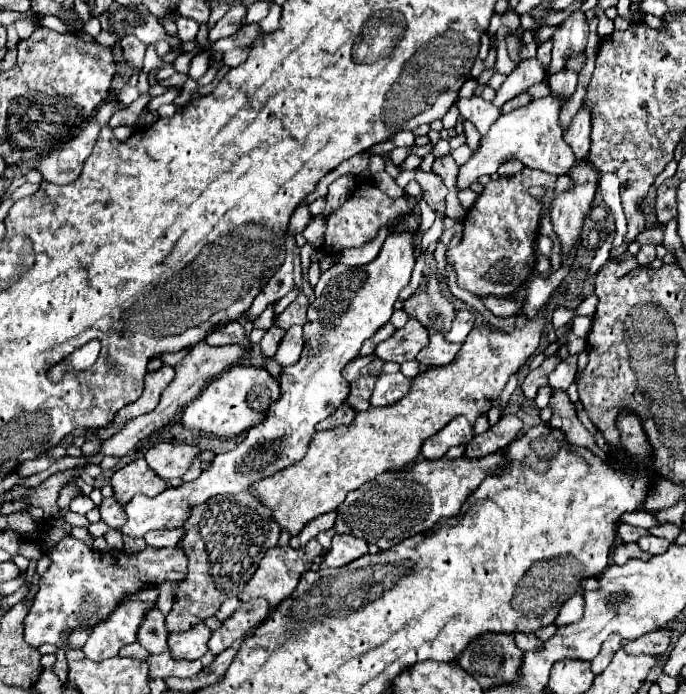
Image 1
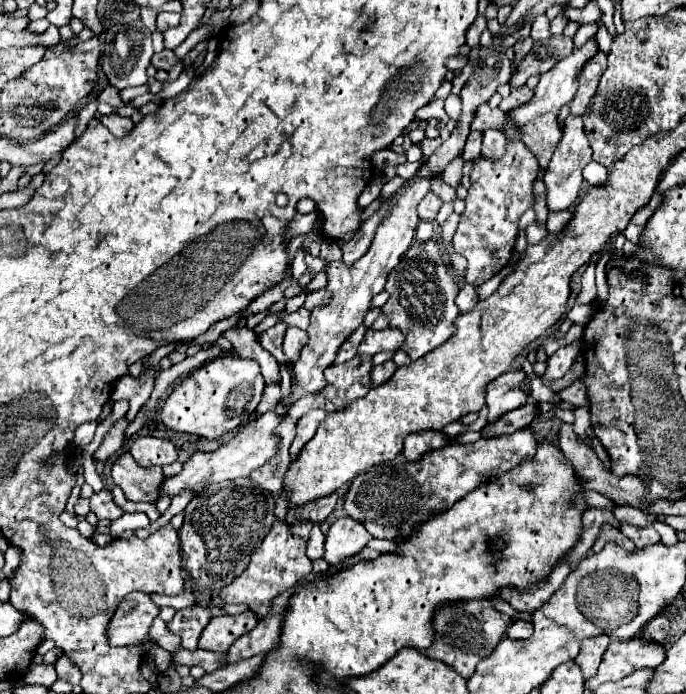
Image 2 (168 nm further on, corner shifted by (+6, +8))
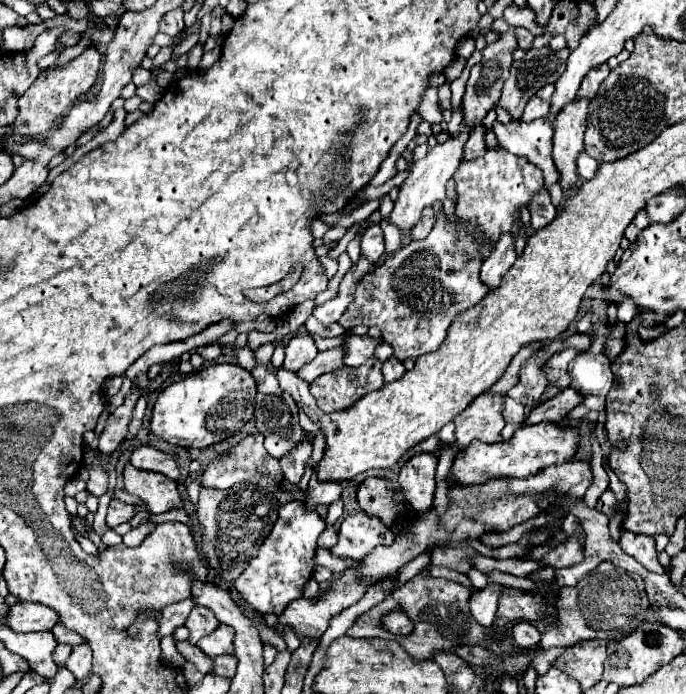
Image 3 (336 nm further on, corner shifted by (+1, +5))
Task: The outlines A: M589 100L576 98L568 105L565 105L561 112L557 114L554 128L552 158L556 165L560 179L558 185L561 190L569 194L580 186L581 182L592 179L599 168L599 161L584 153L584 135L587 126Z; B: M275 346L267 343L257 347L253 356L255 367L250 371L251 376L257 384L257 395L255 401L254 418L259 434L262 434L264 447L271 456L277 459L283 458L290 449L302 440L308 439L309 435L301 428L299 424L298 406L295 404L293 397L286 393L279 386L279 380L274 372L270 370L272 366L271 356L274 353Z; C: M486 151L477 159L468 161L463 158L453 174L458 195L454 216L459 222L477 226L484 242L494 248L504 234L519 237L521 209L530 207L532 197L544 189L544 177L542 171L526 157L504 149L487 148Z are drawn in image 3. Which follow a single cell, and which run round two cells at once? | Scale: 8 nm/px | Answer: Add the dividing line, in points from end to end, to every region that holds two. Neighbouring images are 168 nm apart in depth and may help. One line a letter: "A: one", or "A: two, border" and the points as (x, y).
A: two, border (583, 153), (577, 158), (577, 171), (583, 180)
B: one
C: one

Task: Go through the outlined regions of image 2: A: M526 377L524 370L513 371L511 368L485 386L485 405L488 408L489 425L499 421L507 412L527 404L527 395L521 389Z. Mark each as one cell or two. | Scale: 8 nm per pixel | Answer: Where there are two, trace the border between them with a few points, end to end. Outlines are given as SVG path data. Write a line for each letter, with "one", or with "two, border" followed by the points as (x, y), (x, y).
A: one

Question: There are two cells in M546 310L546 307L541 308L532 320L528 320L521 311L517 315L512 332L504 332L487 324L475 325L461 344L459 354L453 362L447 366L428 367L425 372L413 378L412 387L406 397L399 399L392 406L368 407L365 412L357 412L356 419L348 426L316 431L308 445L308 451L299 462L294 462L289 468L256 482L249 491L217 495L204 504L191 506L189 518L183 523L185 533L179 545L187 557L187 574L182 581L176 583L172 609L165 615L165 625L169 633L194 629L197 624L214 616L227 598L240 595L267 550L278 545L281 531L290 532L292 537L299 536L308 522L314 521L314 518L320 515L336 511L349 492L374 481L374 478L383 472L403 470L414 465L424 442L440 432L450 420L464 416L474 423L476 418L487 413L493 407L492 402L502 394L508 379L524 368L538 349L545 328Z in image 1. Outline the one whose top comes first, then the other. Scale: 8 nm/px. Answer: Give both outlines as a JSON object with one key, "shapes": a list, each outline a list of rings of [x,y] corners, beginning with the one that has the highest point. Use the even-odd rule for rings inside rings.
{"shapes":[[[[546,307],[541,308],[536,318],[532,320],[528,320],[521,311],[517,315],[515,329],[512,332],[504,332],[487,324],[475,325],[461,344],[459,354],[453,362],[447,366],[428,367],[425,372],[413,378],[412,387],[406,397],[399,399],[392,406],[368,407],[365,412],[357,412],[356,419],[348,426],[342,425],[330,430],[316,431],[308,445],[308,451],[299,462],[294,462],[289,468],[256,482],[249,489],[250,493],[271,511],[281,531],[290,532],[292,537],[299,536],[308,522],[314,521],[314,518],[320,515],[336,511],[349,492],[374,481],[374,478],[383,472],[403,470],[414,465],[414,460],[421,454],[424,442],[440,432],[450,420],[464,416],[474,423],[476,418],[493,407],[492,402],[502,394],[508,379],[524,368],[538,349],[545,328],[546,310]]],[[[250,491],[217,495],[204,504],[191,506],[189,518],[183,523],[183,530],[185,533],[181,537],[179,547],[187,557],[187,574],[182,581],[176,583],[172,609],[165,615],[165,625],[169,633],[194,629],[197,624],[204,623],[207,618],[214,616],[227,598],[240,595],[267,550],[278,545],[281,535],[280,526],[276,525],[271,511]]]]}

